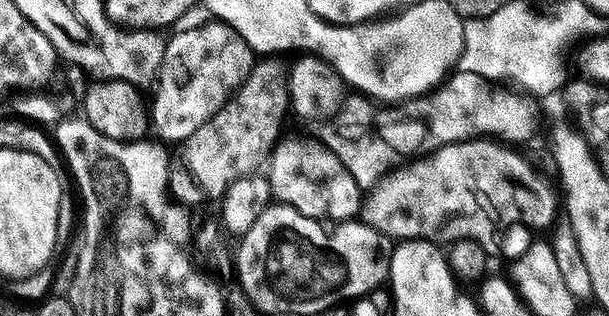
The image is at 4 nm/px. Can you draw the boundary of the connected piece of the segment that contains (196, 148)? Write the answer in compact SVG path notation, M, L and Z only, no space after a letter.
M259 59L249 71L247 78L235 91L235 96L225 102L187 141L182 142L183 165L195 185L203 193L216 199L222 198L231 184L251 174L258 174L268 164L272 149L280 140L279 128L283 125L283 116L289 113L291 90L289 88L289 69L279 59Z

